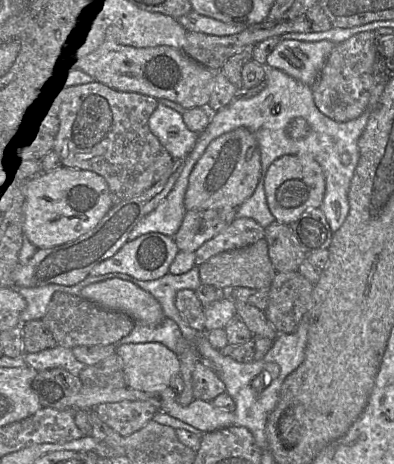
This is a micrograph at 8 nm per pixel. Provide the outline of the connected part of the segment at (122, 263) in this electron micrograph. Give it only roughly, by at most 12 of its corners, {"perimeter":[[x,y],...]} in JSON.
{"perimeter":[[148,233],[126,242],[90,276],[118,272],[156,280],[178,252],[172,237]]}

